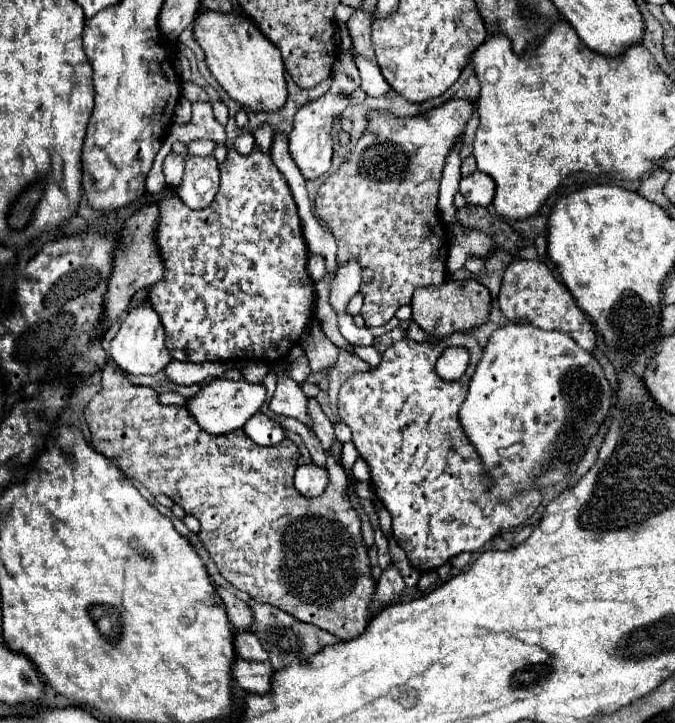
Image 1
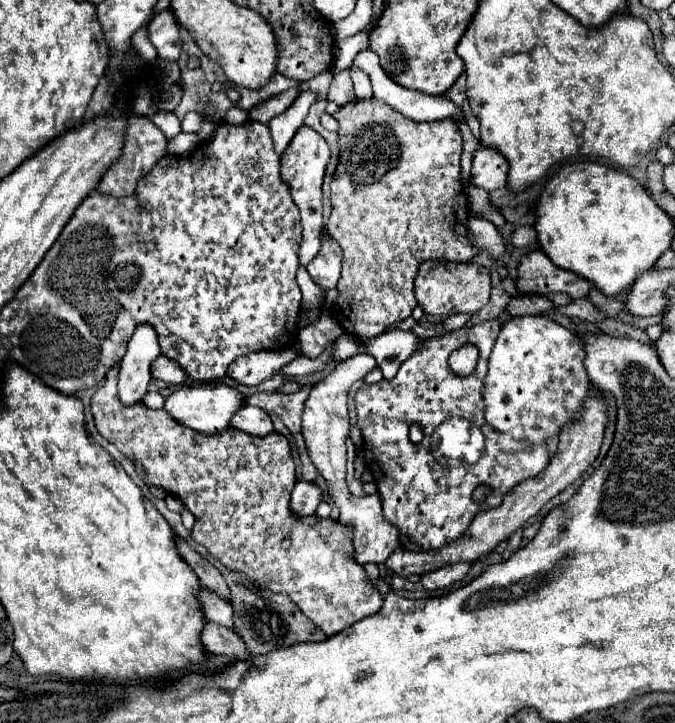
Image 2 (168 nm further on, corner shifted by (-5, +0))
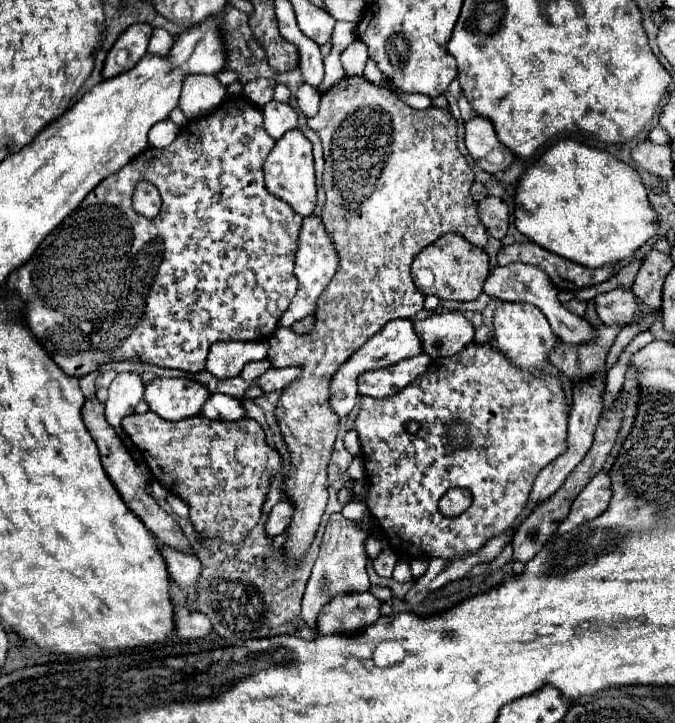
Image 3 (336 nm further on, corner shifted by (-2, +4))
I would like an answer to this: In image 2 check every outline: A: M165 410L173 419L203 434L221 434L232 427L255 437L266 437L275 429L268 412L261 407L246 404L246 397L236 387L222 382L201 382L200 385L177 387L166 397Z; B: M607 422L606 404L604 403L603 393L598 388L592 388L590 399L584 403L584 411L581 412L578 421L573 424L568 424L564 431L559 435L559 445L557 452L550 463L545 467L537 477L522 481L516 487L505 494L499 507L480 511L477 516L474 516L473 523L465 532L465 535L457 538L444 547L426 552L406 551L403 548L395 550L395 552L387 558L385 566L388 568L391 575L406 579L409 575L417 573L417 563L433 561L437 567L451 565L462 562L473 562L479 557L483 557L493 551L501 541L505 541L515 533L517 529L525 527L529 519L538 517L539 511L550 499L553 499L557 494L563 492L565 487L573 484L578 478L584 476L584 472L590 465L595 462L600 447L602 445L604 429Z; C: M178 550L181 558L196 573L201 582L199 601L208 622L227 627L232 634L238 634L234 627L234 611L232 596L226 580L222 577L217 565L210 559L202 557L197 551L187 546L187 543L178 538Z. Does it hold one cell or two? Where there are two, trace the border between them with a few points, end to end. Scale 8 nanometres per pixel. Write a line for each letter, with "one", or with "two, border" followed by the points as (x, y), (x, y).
A: two, border (246, 404), (229, 420), (230, 427)
B: one
C: two, border (201, 584), (216, 594), (230, 604)

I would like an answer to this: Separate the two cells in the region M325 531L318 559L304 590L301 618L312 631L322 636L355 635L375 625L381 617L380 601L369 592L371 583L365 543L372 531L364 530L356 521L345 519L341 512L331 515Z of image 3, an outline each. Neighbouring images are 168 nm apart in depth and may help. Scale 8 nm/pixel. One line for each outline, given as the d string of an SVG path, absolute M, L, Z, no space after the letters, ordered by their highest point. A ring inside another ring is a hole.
M341 512L331 515L325 531L301 602L301 618L312 631L317 631L320 612L332 598L342 594L365 593L371 589L365 543L372 531L364 530L356 521L345 519Z
M372 592L342 594L332 598L320 612L319 635L355 635L375 625L381 617L380 601Z

